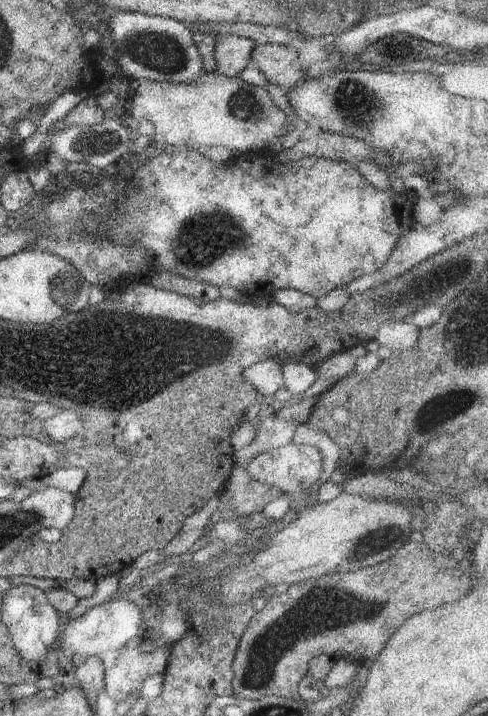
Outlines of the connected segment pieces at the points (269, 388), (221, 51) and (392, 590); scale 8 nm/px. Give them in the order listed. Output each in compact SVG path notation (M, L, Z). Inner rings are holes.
M274 360L254 363L245 370L246 382L262 391L263 395L274 394L284 388L283 366Z
M216 35L214 58L216 58L216 71L227 77L240 76L245 68L252 65L251 54L256 42L237 35Z
M408 540L384 562L352 572L326 572L320 578L289 585L288 590L280 596L271 593L266 606L253 616L240 638L232 662L234 696L251 700L264 695L290 696L296 692L298 680L309 674L310 659L320 654L328 654L335 660L344 658L360 665L368 659L375 661L391 639L390 636L414 614L444 604L454 604L458 598L466 596L468 590L470 580L454 560L430 552L424 542Z

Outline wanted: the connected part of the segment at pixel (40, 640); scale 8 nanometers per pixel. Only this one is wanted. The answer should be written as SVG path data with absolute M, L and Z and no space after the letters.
M16 585L6 592L6 596L2 598L1 621L6 624L20 656L35 668L54 648L59 630L62 628L59 612L48 602L44 591L32 585Z

